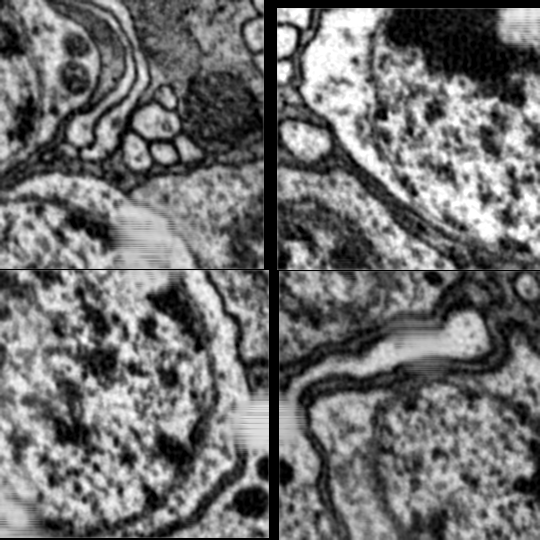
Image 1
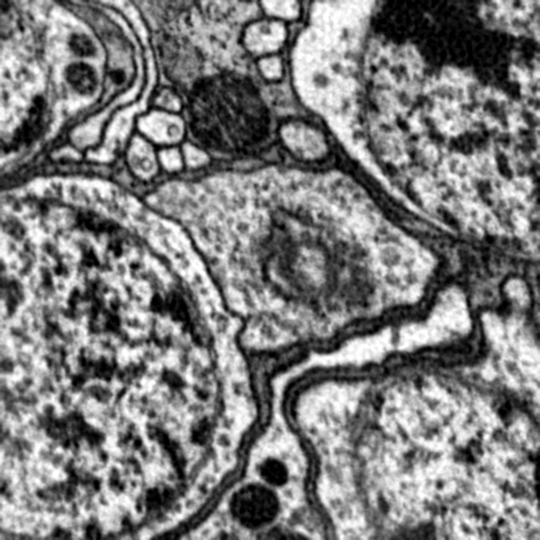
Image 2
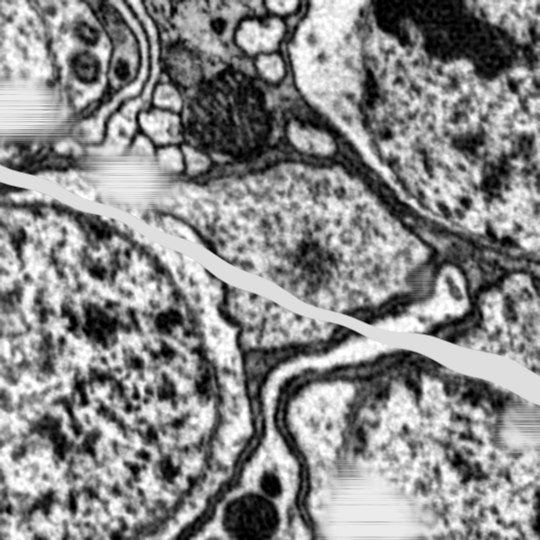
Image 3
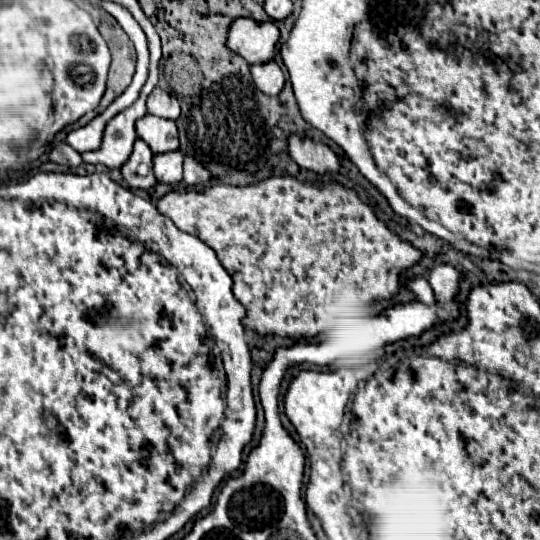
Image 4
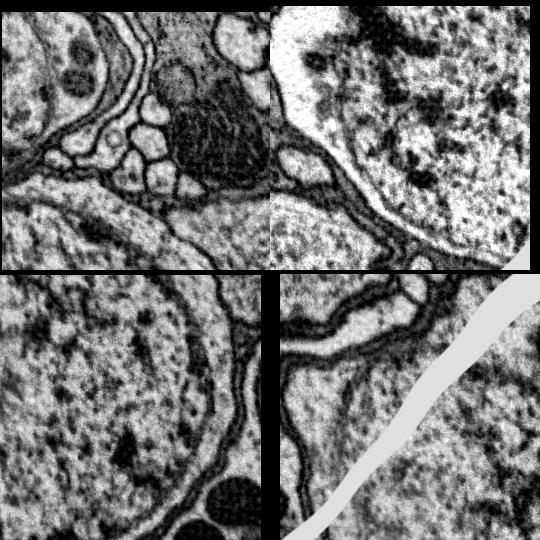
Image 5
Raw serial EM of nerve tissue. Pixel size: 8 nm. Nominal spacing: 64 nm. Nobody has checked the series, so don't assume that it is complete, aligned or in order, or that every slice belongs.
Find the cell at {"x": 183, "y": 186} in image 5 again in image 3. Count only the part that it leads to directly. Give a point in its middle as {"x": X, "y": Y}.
{"x": 197, "y": 162}

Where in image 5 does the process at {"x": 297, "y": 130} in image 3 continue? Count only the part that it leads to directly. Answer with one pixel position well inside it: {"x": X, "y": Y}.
{"x": 309, "y": 168}

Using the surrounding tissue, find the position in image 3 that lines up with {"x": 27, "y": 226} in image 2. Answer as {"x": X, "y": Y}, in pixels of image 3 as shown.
{"x": 25, "y": 231}

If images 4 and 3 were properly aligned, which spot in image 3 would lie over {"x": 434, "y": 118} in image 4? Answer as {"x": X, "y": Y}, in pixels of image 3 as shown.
{"x": 436, "y": 113}

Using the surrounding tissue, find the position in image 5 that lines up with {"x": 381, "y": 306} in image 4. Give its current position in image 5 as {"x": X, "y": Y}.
{"x": 380, "y": 302}

